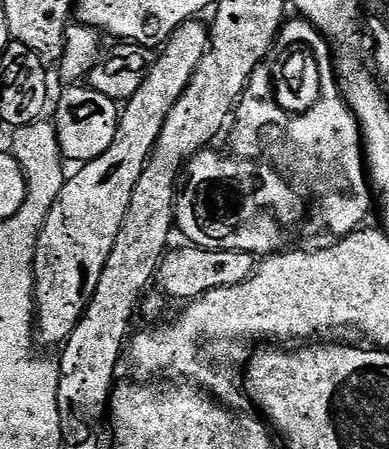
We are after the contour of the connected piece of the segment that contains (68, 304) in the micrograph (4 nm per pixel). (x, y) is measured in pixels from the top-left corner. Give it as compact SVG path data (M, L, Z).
M201 19L184 21L170 35L168 41L160 46L161 54L156 54L150 64L143 83L131 99L124 102L120 110L120 121L115 131L114 141L101 155L93 161L86 161L80 166L77 174L70 176L61 189L59 199L51 207L47 219L41 228L37 240L37 248L33 250L33 280L35 282L35 337L45 345L64 346L77 326L77 320L84 315L93 298L95 287L99 283L99 275L103 275L103 267L107 263L107 255L111 255L111 247L115 247L115 239L119 239L119 231L123 227L123 219L127 215L127 207L131 203L131 191L135 191L135 183L139 183L139 175L153 154L155 143L163 131L163 123L175 107L175 103L187 91L203 55L209 49L211 29Z

